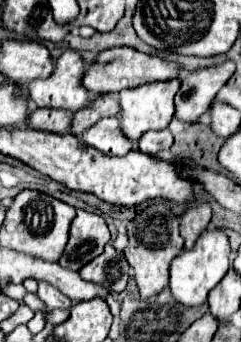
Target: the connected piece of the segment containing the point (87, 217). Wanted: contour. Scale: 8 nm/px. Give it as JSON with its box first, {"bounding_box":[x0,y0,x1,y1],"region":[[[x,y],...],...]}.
{"bounding_box":[58,210,110,272],"region":[[[78,210],[70,226],[68,244],[58,264],[78,272],[82,266],[86,266],[86,262],[92,262],[96,256],[100,256],[104,244],[108,242],[110,242],[110,232],[102,216]]]}

